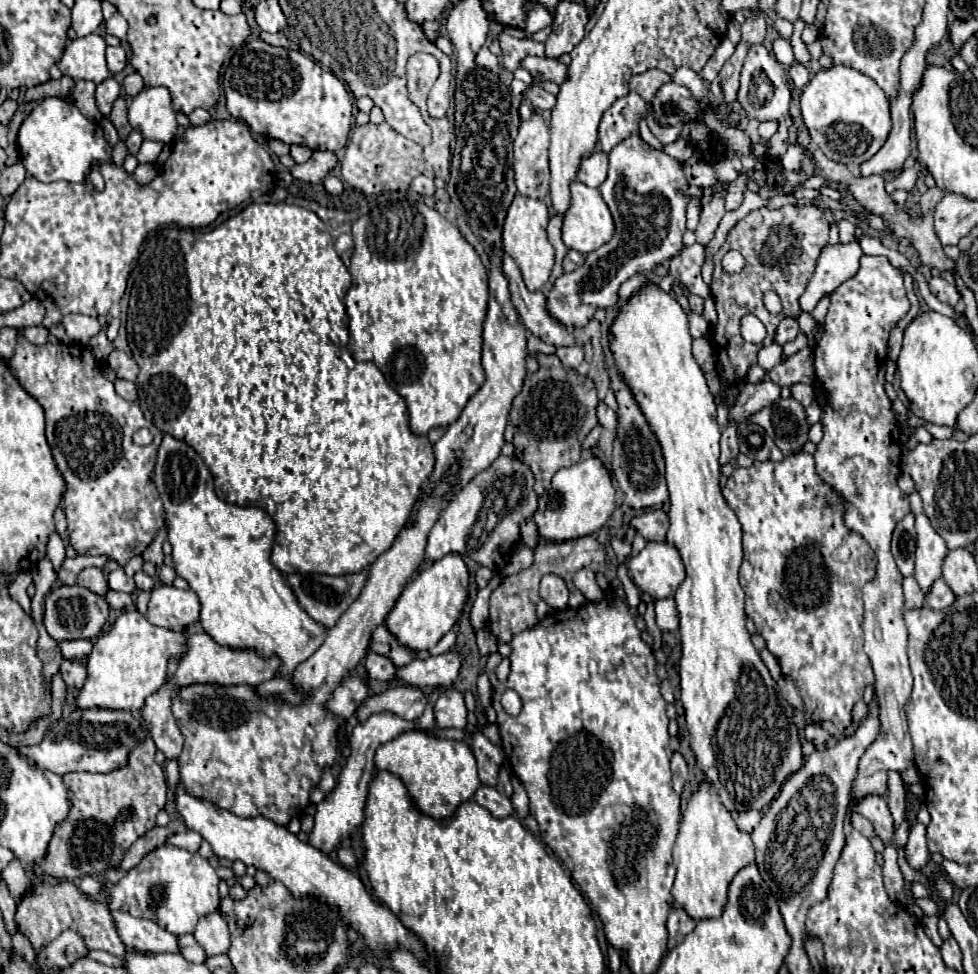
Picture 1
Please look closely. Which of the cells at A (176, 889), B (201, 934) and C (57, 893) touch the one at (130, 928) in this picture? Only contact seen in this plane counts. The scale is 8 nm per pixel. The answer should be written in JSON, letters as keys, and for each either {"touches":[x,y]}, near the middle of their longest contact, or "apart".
{"A":{"touches":[145,918]},"B":"apart","C":{"touches":[116,930]}}

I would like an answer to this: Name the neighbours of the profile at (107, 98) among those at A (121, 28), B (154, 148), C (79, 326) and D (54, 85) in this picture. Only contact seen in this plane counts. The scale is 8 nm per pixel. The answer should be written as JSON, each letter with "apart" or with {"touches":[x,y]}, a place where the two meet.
{"A":"apart","B":"apart","C":"apart","D":"apart"}

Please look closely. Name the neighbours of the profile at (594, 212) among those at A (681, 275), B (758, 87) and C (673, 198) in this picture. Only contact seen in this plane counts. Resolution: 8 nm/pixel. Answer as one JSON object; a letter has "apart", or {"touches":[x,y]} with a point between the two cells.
{"A":"apart","B":"apart","C":{"touches":[612,219]}}

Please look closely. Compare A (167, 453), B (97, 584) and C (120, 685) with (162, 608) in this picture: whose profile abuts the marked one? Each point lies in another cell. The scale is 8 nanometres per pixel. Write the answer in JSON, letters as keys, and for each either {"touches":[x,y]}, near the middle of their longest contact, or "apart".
{"A":{"touches":[199,602]},"B":"apart","C":{"touches":[162,626]}}

